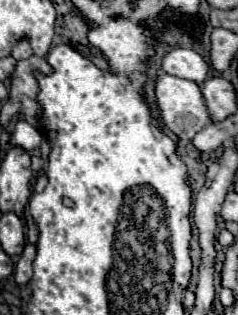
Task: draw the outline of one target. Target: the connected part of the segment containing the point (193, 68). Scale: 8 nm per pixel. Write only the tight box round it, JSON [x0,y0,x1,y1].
[160,48,210,84]

